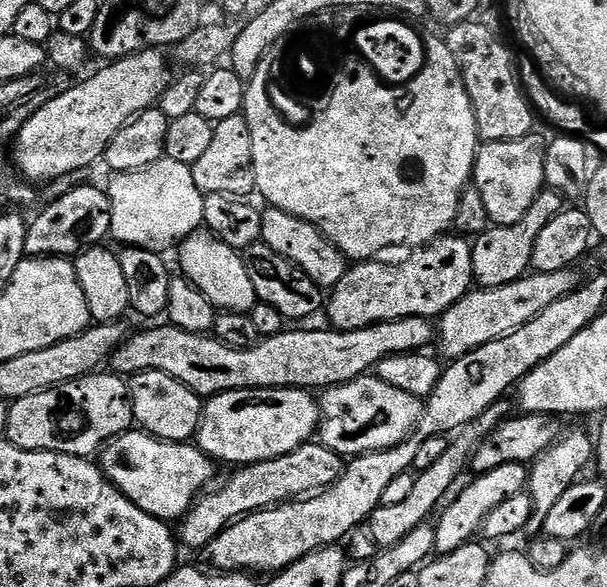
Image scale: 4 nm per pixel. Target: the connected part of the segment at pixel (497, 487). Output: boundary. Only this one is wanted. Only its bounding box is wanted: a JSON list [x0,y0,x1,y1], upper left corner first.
[434,464,528,556]

